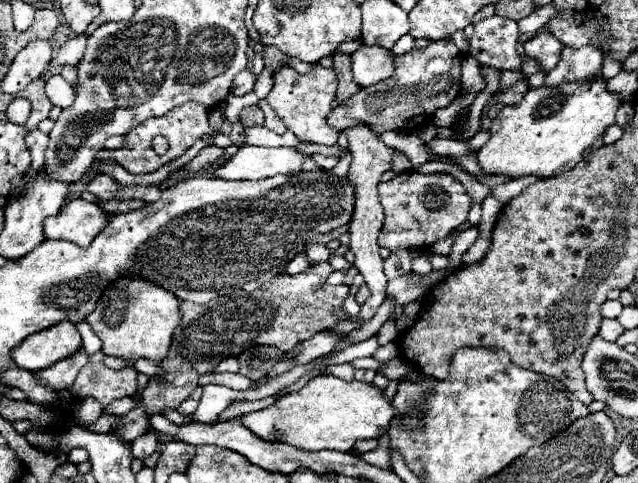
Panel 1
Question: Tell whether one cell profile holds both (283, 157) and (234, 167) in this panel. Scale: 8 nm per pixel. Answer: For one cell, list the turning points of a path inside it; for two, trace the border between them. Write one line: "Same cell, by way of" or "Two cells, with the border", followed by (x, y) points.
Same cell, by way of (258, 162)

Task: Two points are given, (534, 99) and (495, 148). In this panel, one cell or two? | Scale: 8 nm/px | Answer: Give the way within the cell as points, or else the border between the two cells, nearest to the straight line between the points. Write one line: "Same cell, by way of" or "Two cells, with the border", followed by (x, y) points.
Same cell, by way of (511, 122)

